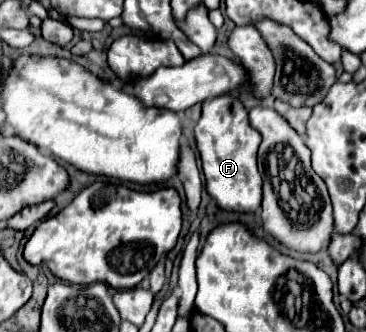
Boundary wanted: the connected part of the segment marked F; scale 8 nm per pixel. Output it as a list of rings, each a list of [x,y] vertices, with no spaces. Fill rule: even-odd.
[[[228,94],[206,100],[194,134],[210,198],[228,212],[256,212],[262,204],[262,178],[256,166],[260,134],[248,126],[248,112],[242,102],[236,98],[232,100]]]

